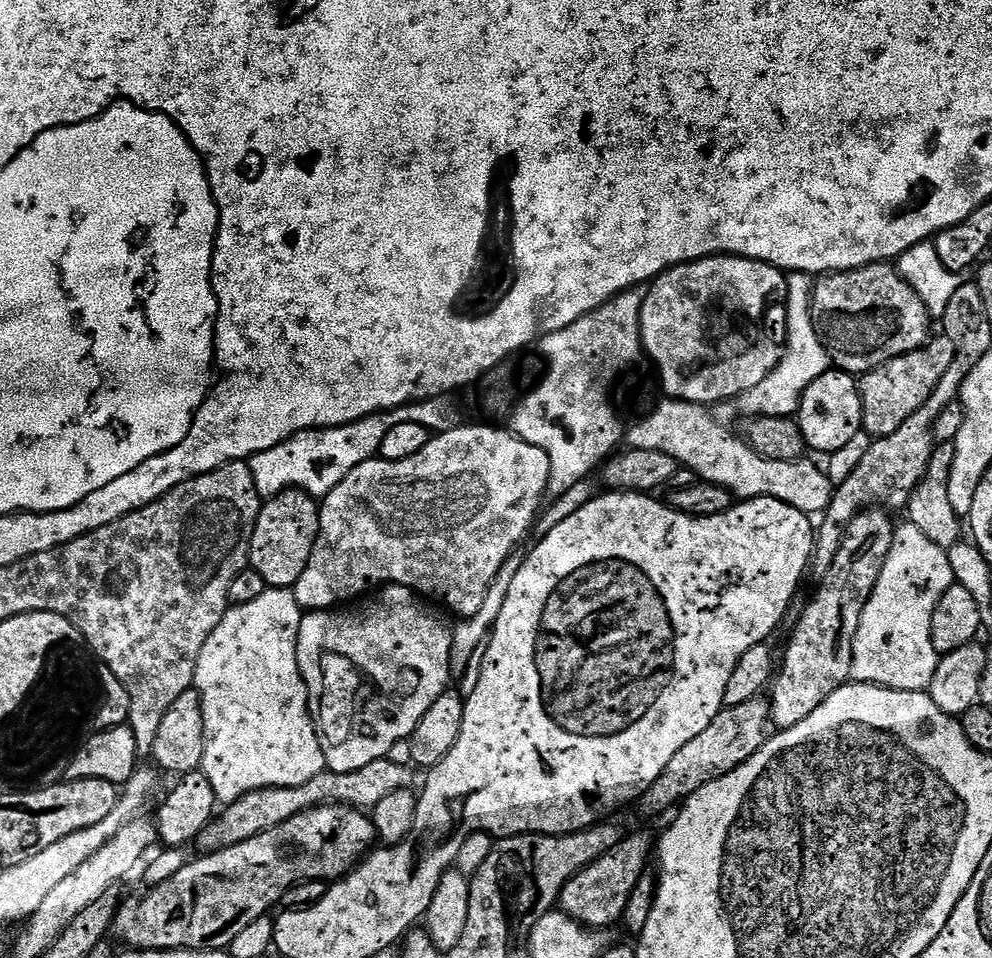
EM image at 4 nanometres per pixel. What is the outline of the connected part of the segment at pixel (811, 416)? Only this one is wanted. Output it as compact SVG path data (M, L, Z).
M829 370L822 373L805 391L800 399L798 411L800 433L804 435L804 443L812 451L818 450L823 454L831 454L846 446L851 439L859 437L864 427L864 411L857 377L850 372Z

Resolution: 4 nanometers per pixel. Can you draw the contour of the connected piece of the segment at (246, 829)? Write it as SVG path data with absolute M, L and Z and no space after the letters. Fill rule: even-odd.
M385 758L357 772L338 774L325 770L297 788L263 788L257 792L245 792L241 800L227 805L223 809L224 813L220 812L205 825L194 841L195 847L200 847L199 851L204 854L221 852L224 848L261 836L266 830L290 820L294 815L320 805L345 805L353 809L371 810L375 804L382 802L382 798L386 798L386 794L394 794L399 788L413 787L413 769L408 768L395 764L392 758Z

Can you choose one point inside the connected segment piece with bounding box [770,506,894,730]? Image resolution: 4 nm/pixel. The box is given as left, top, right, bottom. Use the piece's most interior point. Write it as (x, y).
(818, 660)

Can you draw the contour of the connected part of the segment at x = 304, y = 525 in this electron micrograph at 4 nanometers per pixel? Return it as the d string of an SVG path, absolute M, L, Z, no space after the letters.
M299 490L279 492L277 496L263 501L260 513L252 526L248 542L248 558L250 568L253 568L265 581L269 588L295 589L302 570L306 568L306 562L312 553L312 547L316 541L316 531L320 529L320 513L318 504L313 497Z

